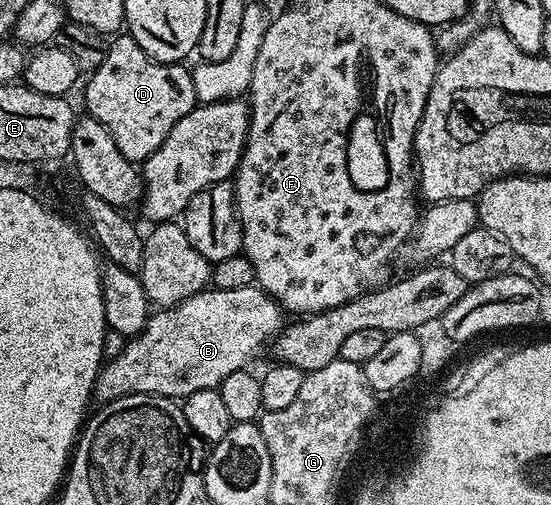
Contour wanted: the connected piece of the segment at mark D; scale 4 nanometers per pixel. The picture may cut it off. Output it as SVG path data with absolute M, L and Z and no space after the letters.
M117 36L108 43L103 64L99 64L99 68L88 75L89 83L85 86L88 117L99 120L99 124L103 124L107 132L111 132L111 140L119 144L119 152L123 152L129 162L144 163L145 159L165 143L171 128L175 128L175 124L179 124L179 120L183 120L183 116L187 116L187 112L198 105L192 73L188 69L184 70L185 68L181 64L156 62L154 58L147 56L147 52L143 52L143 48L139 48L139 44L135 44L133 38Z

